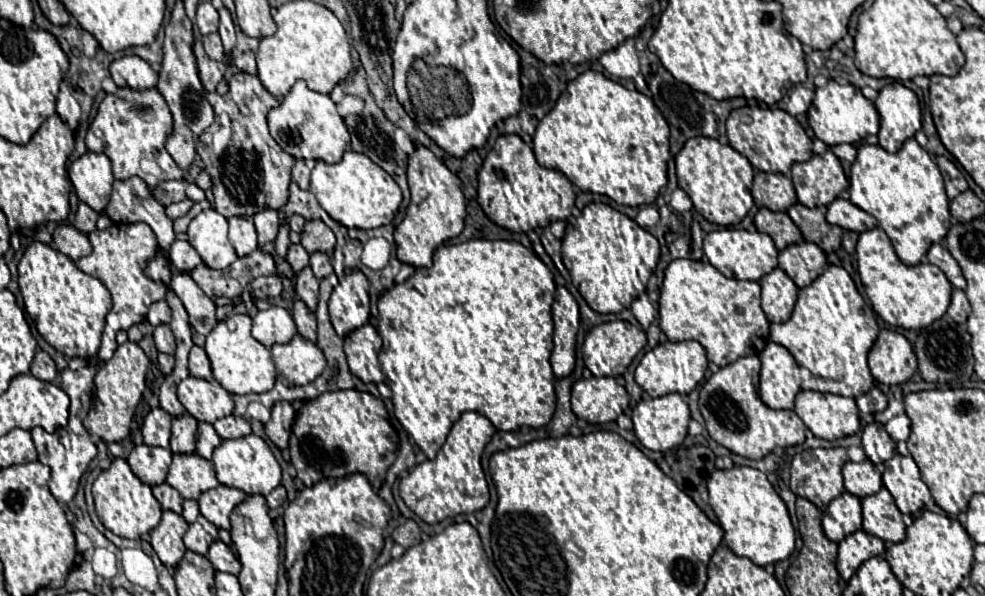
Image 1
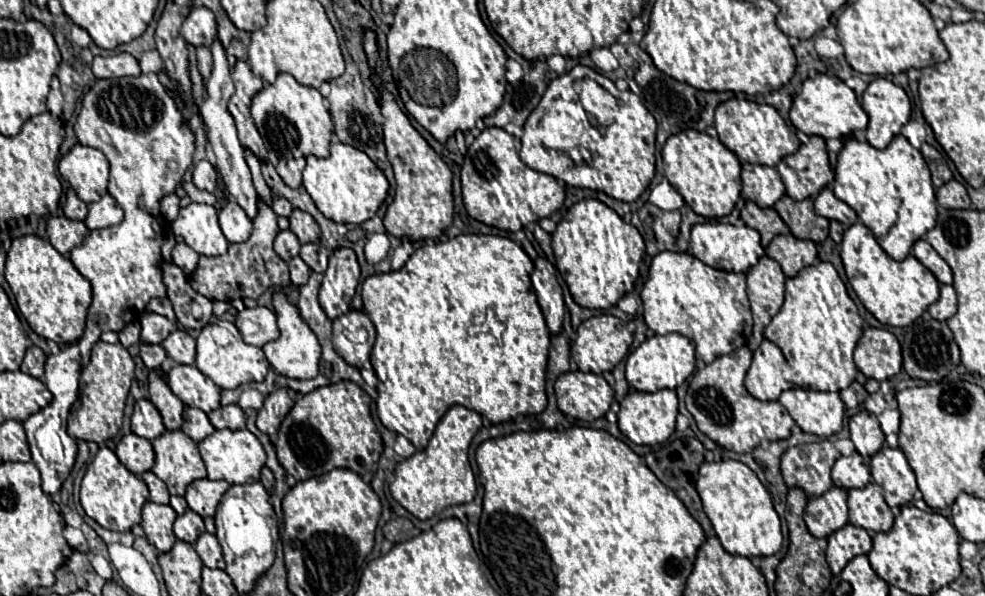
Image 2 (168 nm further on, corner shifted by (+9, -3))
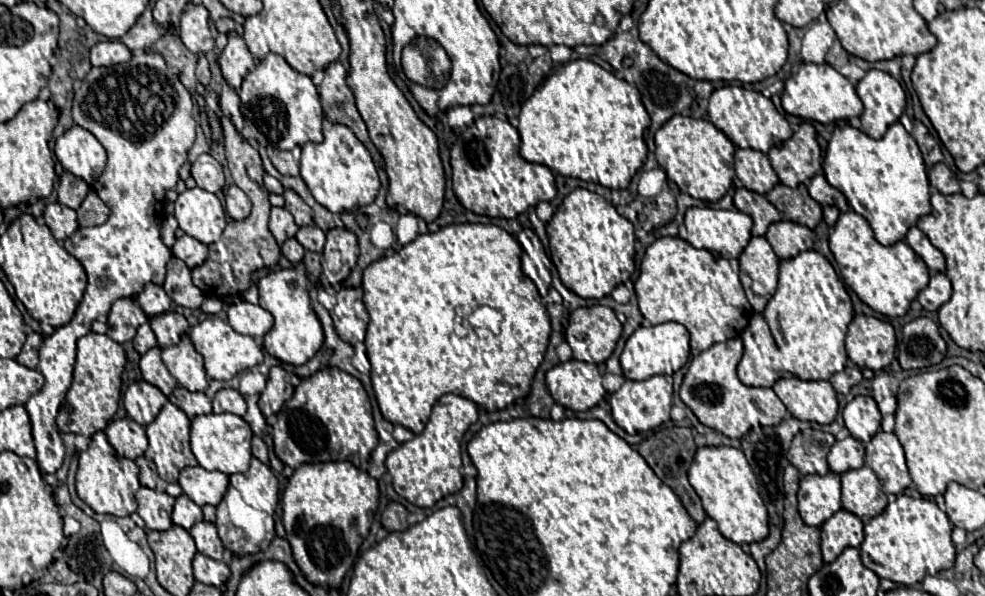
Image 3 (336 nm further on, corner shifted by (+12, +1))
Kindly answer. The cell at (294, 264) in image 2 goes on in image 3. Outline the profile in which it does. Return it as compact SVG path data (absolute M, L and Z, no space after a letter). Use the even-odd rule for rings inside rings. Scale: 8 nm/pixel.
M288 239L284 245L282 245L282 255L292 263L292 265L298 265L304 257L304 247L296 241L296 239Z

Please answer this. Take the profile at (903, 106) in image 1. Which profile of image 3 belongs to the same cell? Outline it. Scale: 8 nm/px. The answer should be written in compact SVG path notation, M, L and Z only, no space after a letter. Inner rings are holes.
M870 69L866 77L856 85L856 93L864 103L864 113L860 115L862 131L872 139L880 139L886 129L904 113L904 89L886 71Z

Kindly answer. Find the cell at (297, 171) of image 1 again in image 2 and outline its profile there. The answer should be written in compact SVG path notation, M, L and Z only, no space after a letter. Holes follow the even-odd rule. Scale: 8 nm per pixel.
M268 152L268 159L277 167L279 177L281 177L289 187L299 187L299 185L302 185L302 171L306 165L305 158L295 159L291 157L291 161L287 161L287 159L279 159L279 157L275 157L275 155L269 155Z

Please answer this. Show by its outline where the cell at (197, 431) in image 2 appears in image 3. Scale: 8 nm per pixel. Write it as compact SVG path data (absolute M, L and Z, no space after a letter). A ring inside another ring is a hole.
M176 387L172 391L170 403L174 403L178 409L182 409L188 419L194 419L198 415L210 415L212 413L210 399L204 393L192 393L192 391L186 391L182 387Z

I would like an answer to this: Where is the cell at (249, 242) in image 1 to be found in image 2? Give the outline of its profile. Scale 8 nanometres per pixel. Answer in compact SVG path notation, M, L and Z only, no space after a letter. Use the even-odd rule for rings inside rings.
M227 201L227 205L219 211L219 223L229 243L247 241L249 233L253 229L253 221L247 217L247 213L241 209L237 201Z

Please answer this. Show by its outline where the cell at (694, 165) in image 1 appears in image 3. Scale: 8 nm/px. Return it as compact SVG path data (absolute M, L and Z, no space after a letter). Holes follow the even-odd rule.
M674 115L656 133L656 159L660 167L664 167L668 179L674 181L680 191L706 203L720 201L732 187L734 151L734 143L704 119Z

